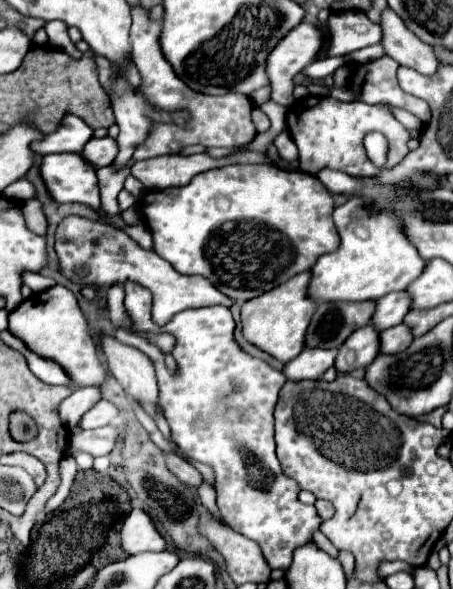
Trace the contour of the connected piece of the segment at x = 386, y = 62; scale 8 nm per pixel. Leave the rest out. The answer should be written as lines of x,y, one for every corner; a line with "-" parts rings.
384,56
380,60
360,64
356,68
356,74
362,78
361,84
350,84
355,100
362,100
366,104
378,104
388,102
398,108
406,108
414,116
418,116
424,124
430,122
430,108
424,100
404,94
396,82
396,70
398,64

